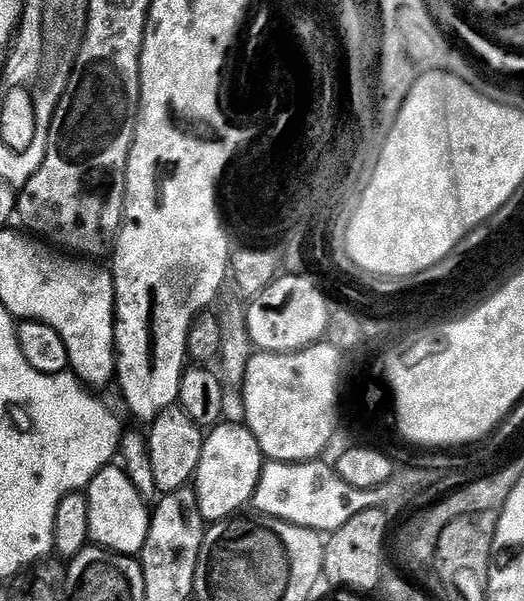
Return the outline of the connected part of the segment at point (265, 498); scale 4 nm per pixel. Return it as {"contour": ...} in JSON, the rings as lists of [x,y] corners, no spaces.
{"contour":[[[268,461],[260,474],[253,506],[264,514],[264,519],[280,518],[280,523],[303,526],[327,536],[341,529],[363,509],[373,508],[371,502],[379,502],[379,498],[363,498],[363,494],[355,494],[355,489],[347,490],[349,484],[343,486],[345,480],[339,482],[339,479],[341,476],[331,478],[327,470],[319,470],[319,466],[313,466],[310,462]]]}

